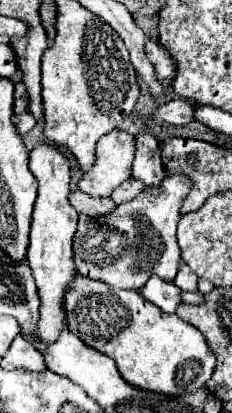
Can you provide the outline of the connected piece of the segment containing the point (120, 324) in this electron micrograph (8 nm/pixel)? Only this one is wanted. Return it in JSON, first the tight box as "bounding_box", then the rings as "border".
{"bounding_box":[64,275,216,397],"border":[[[78,275],[72,281],[72,287],[68,287],[68,295],[64,295],[64,309],[68,315],[68,329],[76,333],[76,337],[80,337],[88,347],[94,347],[96,351],[114,359],[120,375],[132,387],[170,397],[180,393],[190,395],[196,393],[196,389],[200,389],[214,373],[216,357],[210,351],[208,343],[204,341],[204,335],[190,323],[184,323],[180,317],[160,311],[156,305],[146,301],[138,291],[112,289],[102,281],[92,281],[88,277]]]}

